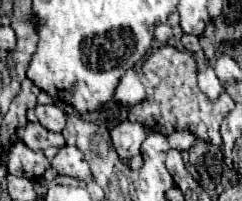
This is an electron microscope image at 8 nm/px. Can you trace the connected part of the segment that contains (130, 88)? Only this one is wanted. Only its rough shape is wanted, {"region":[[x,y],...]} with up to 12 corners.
{"region":[[128,69],[114,93],[122,105],[144,99],[144,87],[134,69]]}

